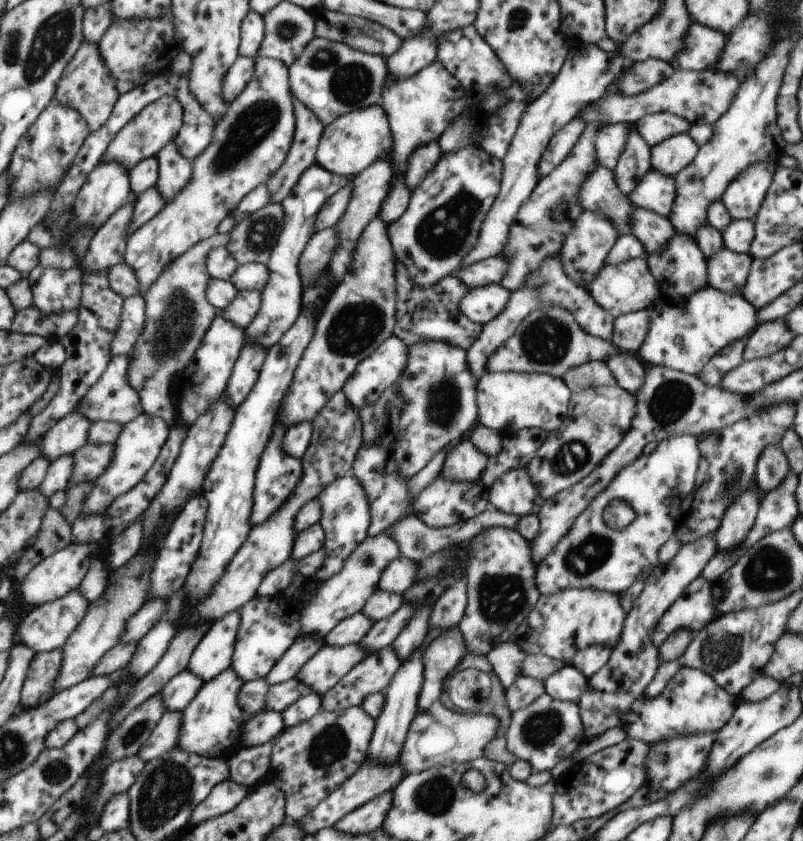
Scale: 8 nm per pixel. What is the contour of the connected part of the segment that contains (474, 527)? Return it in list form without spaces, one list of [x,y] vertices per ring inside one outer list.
[[[490,505],[489,508],[481,512],[478,516],[468,519],[467,521],[462,521],[460,524],[456,523],[455,525],[444,527],[443,529],[430,528],[412,514],[409,517],[404,516],[404,518],[400,518],[396,524],[392,524],[386,531],[397,540],[401,552],[400,556],[412,559],[418,563],[453,545],[462,545],[468,541],[472,541],[474,537],[480,536],[487,529],[494,527],[516,529],[521,518],[522,517],[518,515],[500,512],[496,507]]]

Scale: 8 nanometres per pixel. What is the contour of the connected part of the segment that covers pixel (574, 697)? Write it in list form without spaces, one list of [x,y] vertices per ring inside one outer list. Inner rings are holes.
[[[566,666],[543,680],[545,692],[559,701],[574,701],[577,703],[586,690],[588,678],[576,667]]]

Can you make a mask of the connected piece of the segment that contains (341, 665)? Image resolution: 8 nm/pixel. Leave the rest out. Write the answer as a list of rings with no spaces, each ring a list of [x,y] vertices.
[[[360,643],[346,646],[324,645],[300,669],[296,679],[311,686],[313,692],[322,696],[350,672],[358,663],[372,654]]]

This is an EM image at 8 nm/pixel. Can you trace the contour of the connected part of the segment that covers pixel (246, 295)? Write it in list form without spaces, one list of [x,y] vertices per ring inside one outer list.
[[[244,289],[223,311],[223,315],[240,328],[248,328],[262,304],[261,291]]]

